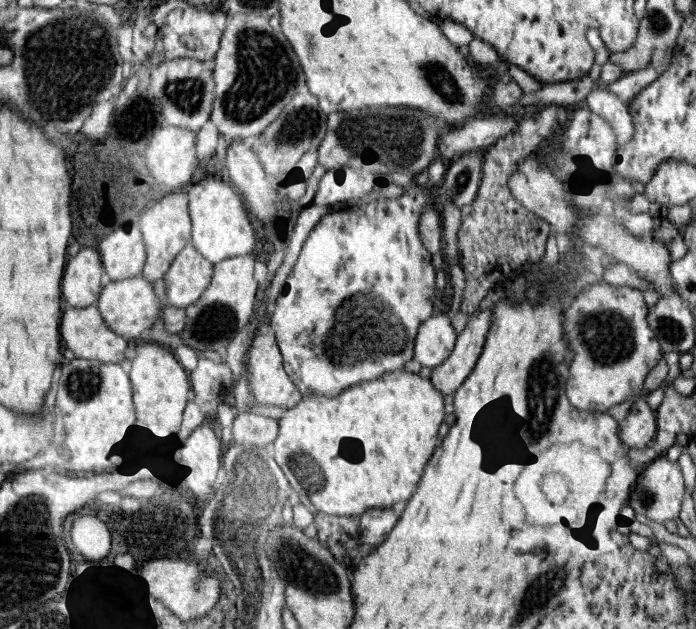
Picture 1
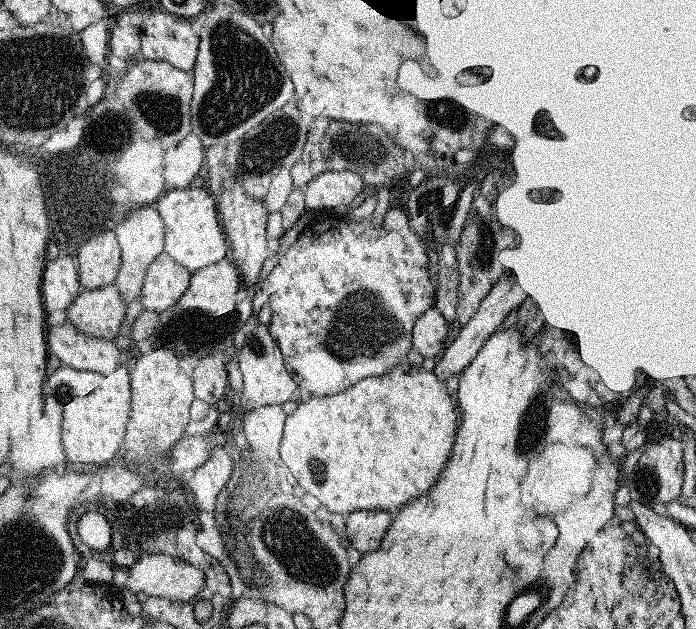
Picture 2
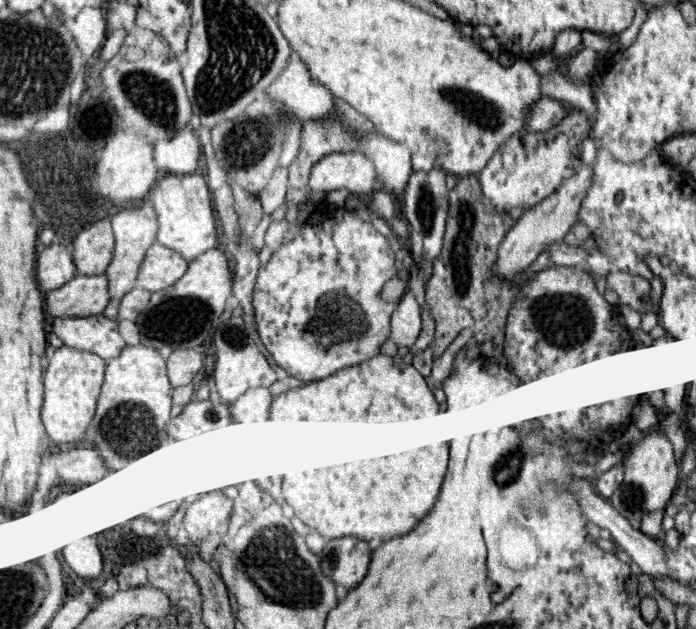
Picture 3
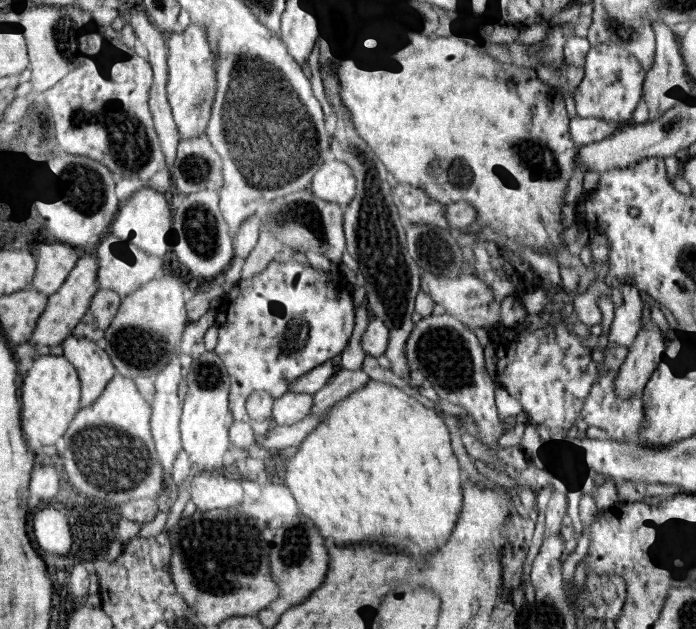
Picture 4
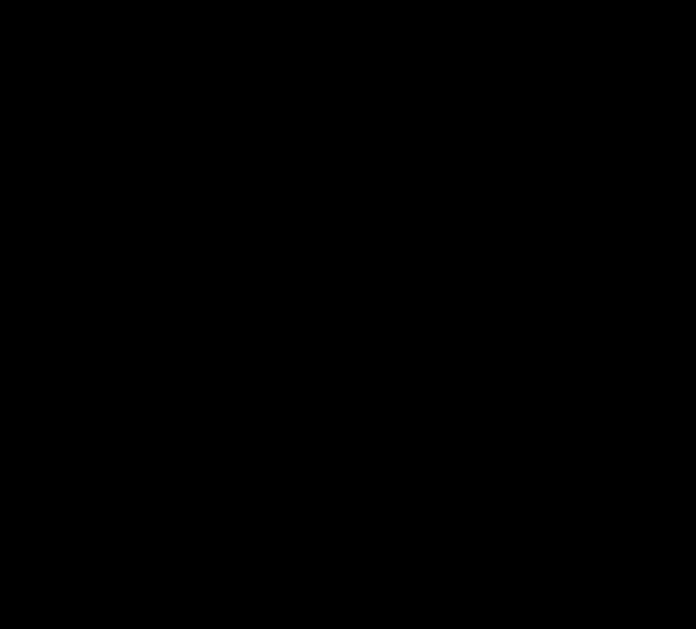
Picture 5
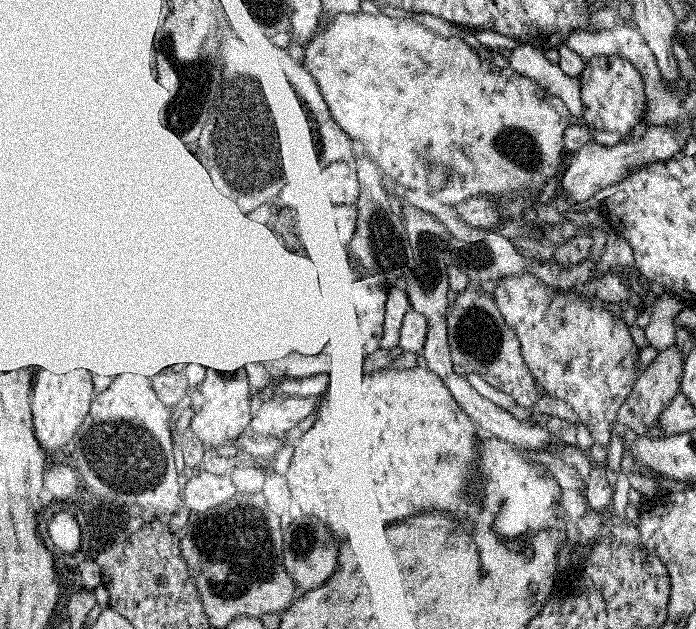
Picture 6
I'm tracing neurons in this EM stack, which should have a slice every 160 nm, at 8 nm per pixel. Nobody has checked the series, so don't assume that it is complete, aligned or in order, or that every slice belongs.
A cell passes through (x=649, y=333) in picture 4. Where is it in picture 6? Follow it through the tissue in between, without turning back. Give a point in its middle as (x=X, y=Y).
(x=655, y=389)

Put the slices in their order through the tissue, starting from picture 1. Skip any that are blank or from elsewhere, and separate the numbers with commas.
1, 2, 3, 6, 4

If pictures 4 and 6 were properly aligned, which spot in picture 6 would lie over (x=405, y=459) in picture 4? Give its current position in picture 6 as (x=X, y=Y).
(x=434, y=450)

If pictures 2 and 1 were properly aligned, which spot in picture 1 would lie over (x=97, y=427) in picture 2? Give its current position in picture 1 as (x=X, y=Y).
(x=87, y=433)

